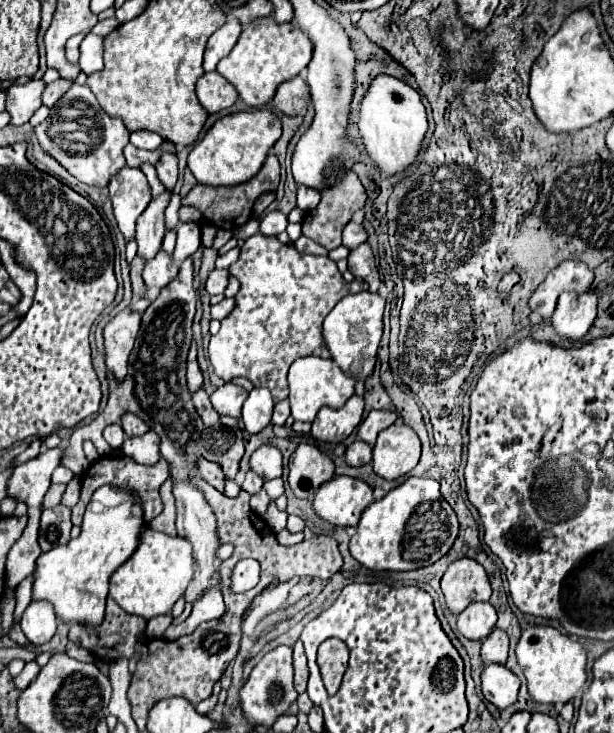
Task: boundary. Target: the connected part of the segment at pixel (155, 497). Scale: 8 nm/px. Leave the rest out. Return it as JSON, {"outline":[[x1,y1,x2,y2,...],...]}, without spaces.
{"outline":[[105,456,105,458,99,458,95,464,89,466,89,470,85,472,83,478,83,484,81,484,81,498,79,502,71,509,71,521,73,525,81,525,85,509,91,499,91,494,99,488,99,486,105,486,105,484,111,484,111,486,119,486,119,488,133,488,141,494,141,500,143,500,143,510,145,510,145,522,151,522,161,510,163,510,163,502,161,502,161,496,159,496,159,488,161,484,169,478,169,462,165,462,163,458,155,464,155,466,143,466,143,464,137,464,133,462,131,458,113,458,113,456]]}

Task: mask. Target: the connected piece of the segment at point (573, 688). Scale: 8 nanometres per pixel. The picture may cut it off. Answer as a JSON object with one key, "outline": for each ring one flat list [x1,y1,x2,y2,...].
{"outline":[[533,626,523,630,515,652,527,678,529,694,541,704,567,704,577,696,577,692,581,692,587,682,587,654,583,646,551,626]]}

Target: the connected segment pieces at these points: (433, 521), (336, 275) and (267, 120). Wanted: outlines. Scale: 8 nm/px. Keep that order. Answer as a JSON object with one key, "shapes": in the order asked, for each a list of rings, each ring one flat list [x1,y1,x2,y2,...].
{"shapes":[[[407,478,385,498,375,500,363,510,361,520,357,524,357,534,349,542,349,552,359,564,369,570,417,570,437,562,453,546,457,528,457,516,453,508,443,500,439,492,439,482,431,478]],[[253,234,245,240,239,260,231,264,229,272,241,282,241,290,235,296,235,310,221,322,221,330,211,336,209,342,209,360,215,368,215,374,229,382,235,376,249,378,255,386,265,386,271,390,273,400,281,402,289,394,287,386,287,372,289,366,303,356,321,356,331,358,325,340,323,340,323,320,333,310,333,306,347,294,367,290,367,282,355,278,353,282,345,282,337,264,327,256,311,256,301,254,295,246,281,244,277,236,263,236]],[[247,110,217,120,189,154,189,170,201,184,235,186,251,180,281,136,281,120,271,110]]]}

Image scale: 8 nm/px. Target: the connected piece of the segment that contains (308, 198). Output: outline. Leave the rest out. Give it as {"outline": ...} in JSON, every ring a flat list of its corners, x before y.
{"outline":[[298,185,296,193,296,206,303,212,314,210,321,199,321,193,312,188]]}

